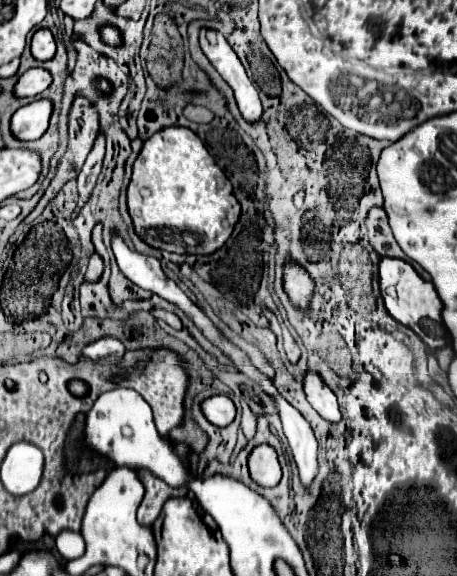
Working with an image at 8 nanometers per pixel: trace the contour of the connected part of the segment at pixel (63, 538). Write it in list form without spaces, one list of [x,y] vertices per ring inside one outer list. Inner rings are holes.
[[[64,531],[58,537],[58,553],[64,559],[78,559],[80,555],[84,555],[84,539],[80,533],[76,531]]]

